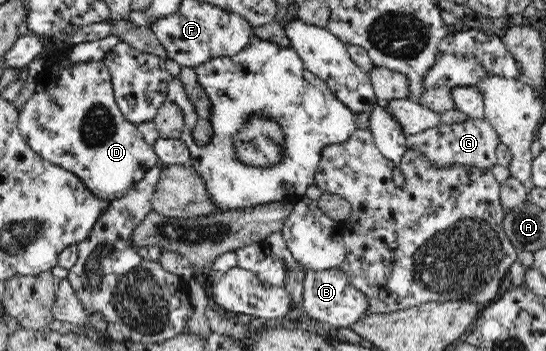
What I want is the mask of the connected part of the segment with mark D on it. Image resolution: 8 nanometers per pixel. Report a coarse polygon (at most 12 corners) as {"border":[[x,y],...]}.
{"border":[[103,60],[35,71],[23,139],[98,199],[161,165]]}

